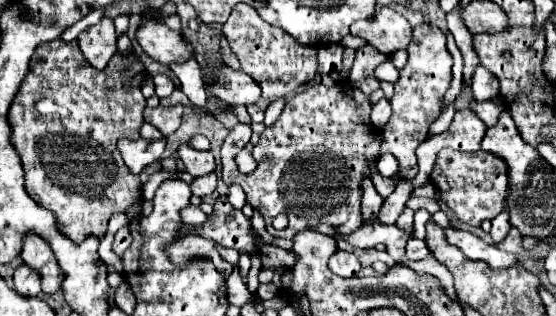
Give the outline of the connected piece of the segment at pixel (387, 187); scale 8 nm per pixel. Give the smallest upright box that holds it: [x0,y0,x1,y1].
[370,162,394,199]

